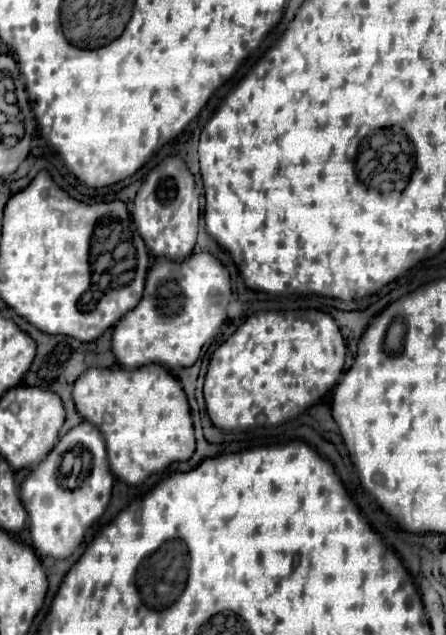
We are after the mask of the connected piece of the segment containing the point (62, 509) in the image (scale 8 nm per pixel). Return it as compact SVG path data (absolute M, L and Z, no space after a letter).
M83 421L55 445L55 449L47 455L45 461L41 461L39 465L31 469L31 473L25 477L21 485L21 501L29 515L29 523L31 523L29 531L31 531L35 551L43 557L67 559L77 549L77 545L83 541L93 521L103 515L111 499L111 489L113 489L113 475L109 471L103 437L91 423Z

